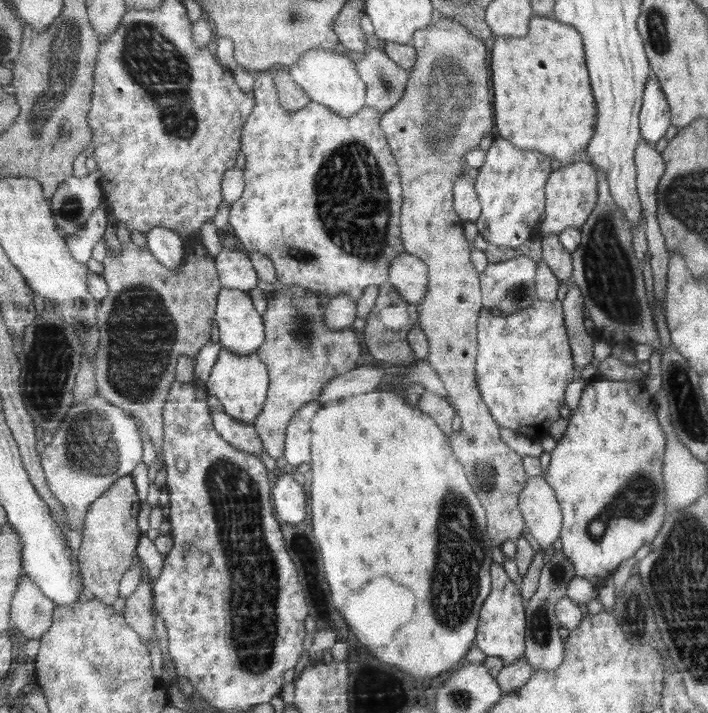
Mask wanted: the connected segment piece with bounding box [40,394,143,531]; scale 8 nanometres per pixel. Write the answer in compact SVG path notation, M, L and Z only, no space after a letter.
M94 394L91 398L71 407L65 420L52 434L50 443L45 445L40 456L41 466L52 493L62 502L67 511L69 528L82 531L85 528L86 516L91 504L105 494L115 481L132 474L137 468L143 458L143 442L139 427L130 413L107 402L107 399L101 398L99 394Z

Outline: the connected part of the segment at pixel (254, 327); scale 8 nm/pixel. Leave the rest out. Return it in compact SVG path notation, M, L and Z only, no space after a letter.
M225 288L218 294L215 319L220 332L219 342L227 350L239 355L257 354L266 342L266 324L263 316L255 310L253 298L247 291Z

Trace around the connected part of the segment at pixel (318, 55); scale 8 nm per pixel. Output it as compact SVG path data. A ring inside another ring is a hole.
M314 48L306 52L297 64L288 68L295 82L298 82L313 102L330 107L341 117L355 117L366 105L366 82L359 76L356 61L343 53Z

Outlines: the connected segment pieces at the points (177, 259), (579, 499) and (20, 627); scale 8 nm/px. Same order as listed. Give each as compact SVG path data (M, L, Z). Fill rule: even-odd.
M155 227L146 234L147 247L170 269L178 269L185 262L186 240L174 230Z
M597 377L585 382L578 405L570 413L566 429L552 450L548 469L543 474L554 487L561 506L559 540L562 555L573 565L575 576L585 578L592 586L601 586L619 562L631 558L640 546L650 543L664 521L666 498L661 467L665 435L655 417L656 403L637 405L642 388L642 381L624 382Z
M25 574L18 584L18 589L13 598L11 611L12 632L20 636L22 640L37 640L54 625L54 610L57 608L55 601L48 598L44 592L33 582L33 579Z

